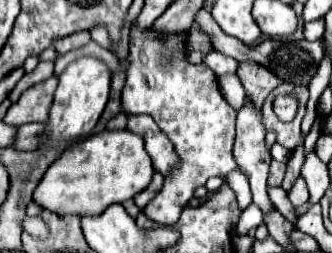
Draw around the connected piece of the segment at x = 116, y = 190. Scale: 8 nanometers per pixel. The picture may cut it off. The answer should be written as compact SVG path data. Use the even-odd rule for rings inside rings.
M103 130L79 142L79 146L71 146L63 158L57 158L35 188L33 200L57 214L93 216L101 214L109 204L135 198L149 186L151 178L153 164L143 138L129 130Z

